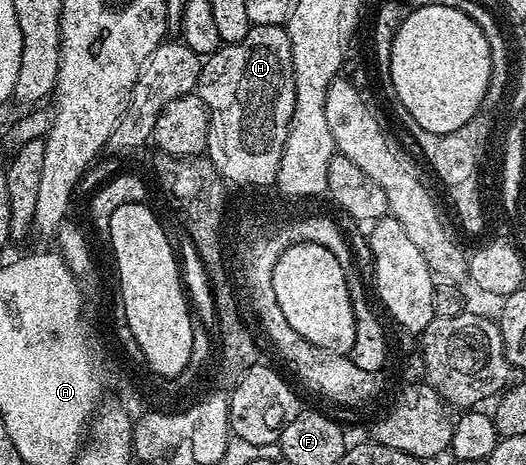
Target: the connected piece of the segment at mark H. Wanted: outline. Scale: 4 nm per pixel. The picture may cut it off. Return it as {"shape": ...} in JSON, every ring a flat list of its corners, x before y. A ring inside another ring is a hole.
{"shape":[[251,25,248,36,239,42,223,45,201,63,196,92,210,113,208,141,214,161,245,188,266,186,278,177,284,144,288,140,292,112,296,108,296,84,292,64,292,44,282,26]]}

